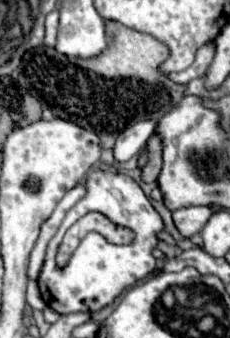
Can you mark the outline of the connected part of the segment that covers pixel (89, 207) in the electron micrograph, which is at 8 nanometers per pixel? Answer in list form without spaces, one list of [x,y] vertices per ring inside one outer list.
[[[94,169],[86,175],[86,183],[88,183],[88,193],[84,199],[80,199],[68,213],[68,225],[72,225],[76,221],[76,217],[86,215],[88,211],[100,211],[106,217],[110,217],[114,223],[118,225],[128,225],[134,229],[136,239],[132,245],[128,247],[118,247],[118,245],[110,245],[100,233],[88,233],[82,241],[80,247],[74,251],[70,263],[66,265],[66,269],[70,273],[74,273],[74,279],[84,281],[84,283],[62,283],[62,269],[56,267],[54,257],[56,257],[56,249],[62,241],[62,227],[60,231],[50,239],[48,243],[48,251],[46,251],[46,261],[42,267],[42,273],[38,277],[38,285],[42,291],[44,301],[58,311],[60,315],[68,315],[68,313],[76,313],[76,311],[98,311],[110,303],[114,303],[114,299],[128,289],[130,285],[134,285],[136,281],[148,277],[154,269],[156,269],[156,259],[152,255],[158,237],[156,233],[160,231],[162,219],[160,215],[154,211],[150,199],[144,195],[144,191],[140,189],[140,185],[122,173],[114,173],[114,171],[104,171],[104,169]]]

